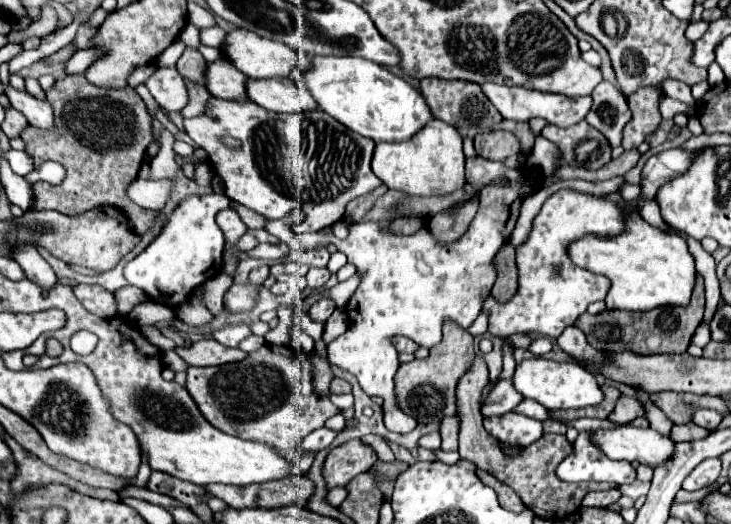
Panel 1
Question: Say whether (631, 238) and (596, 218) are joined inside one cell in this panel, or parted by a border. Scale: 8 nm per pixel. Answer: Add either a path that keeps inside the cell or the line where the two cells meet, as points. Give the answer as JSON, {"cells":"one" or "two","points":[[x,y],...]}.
{"cells":"two","points":[[569,247],[574,241],[583,238],[584,235],[621,235],[627,225],[628,217],[638,213]]}

